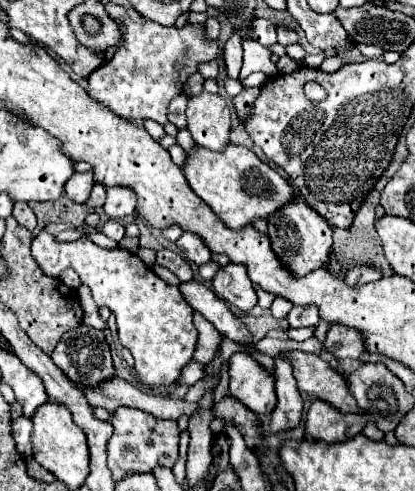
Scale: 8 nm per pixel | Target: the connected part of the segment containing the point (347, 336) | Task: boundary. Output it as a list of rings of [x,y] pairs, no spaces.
[[[332,325],[328,329],[324,345],[338,359],[362,359],[366,355],[366,343],[362,341],[362,333],[346,325]]]

